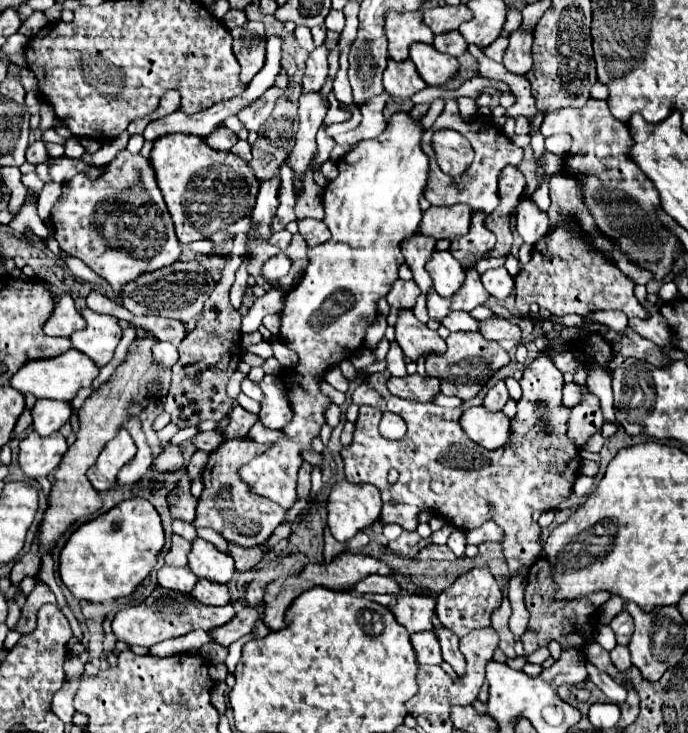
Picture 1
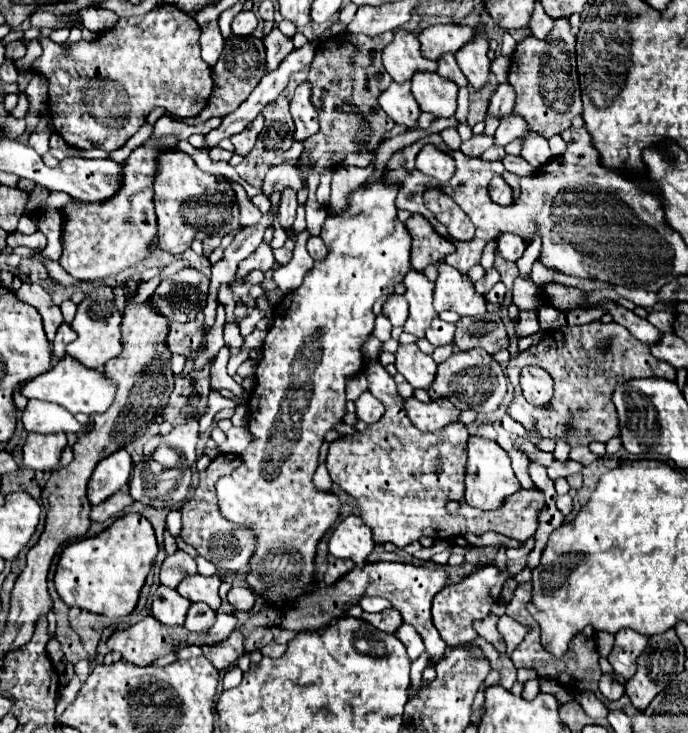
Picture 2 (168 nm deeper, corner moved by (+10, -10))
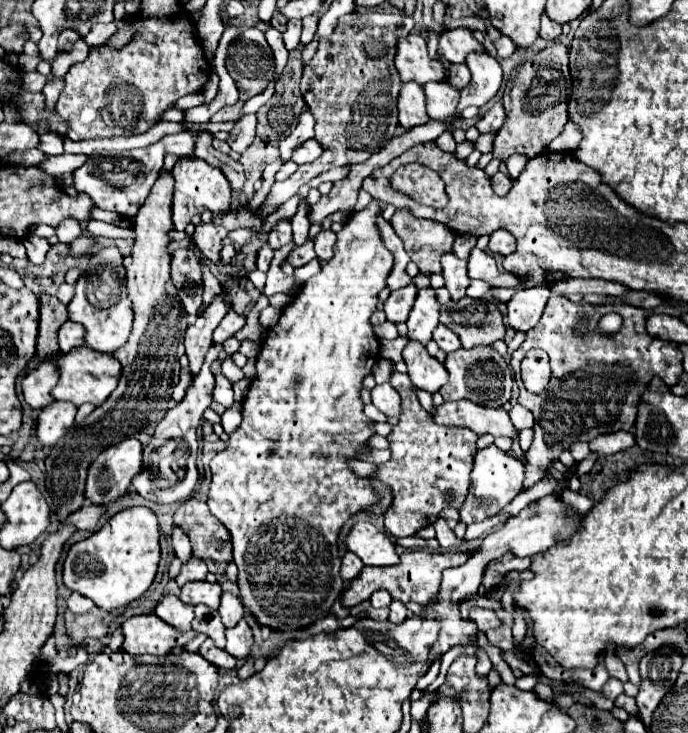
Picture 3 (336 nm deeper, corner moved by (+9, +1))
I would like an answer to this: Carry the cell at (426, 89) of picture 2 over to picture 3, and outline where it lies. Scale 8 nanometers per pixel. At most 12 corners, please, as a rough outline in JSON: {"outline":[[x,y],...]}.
{"outline":[[449,83],[425,85],[427,113],[435,121],[451,121],[459,91]]}

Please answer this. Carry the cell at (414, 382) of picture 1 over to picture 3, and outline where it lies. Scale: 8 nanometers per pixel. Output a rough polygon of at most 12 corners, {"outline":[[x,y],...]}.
{"outline":[[471,401],[443,403],[433,419],[477,435],[519,435],[507,409]]}

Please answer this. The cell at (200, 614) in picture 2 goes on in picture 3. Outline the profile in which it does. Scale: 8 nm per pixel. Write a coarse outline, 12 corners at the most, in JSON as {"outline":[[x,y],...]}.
{"outline":[[195,607],[193,629],[225,649],[219,611]]}

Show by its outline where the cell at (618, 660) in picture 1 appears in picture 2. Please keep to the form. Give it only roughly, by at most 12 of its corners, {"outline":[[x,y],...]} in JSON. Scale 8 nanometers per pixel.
{"outline":[[602,674],[600,692],[608,700],[618,700],[624,686],[612,674]]}

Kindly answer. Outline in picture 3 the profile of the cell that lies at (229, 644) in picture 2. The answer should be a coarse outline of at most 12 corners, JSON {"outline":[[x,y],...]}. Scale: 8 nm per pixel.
{"outline":[[211,639],[199,647],[201,653],[217,669],[235,669],[237,659],[215,649]]}

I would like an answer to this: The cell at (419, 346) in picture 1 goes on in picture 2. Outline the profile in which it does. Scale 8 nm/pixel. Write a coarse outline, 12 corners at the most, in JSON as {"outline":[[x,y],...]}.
{"outline":[[400,344],[396,368],[414,388],[428,388],[436,362],[416,344]]}

